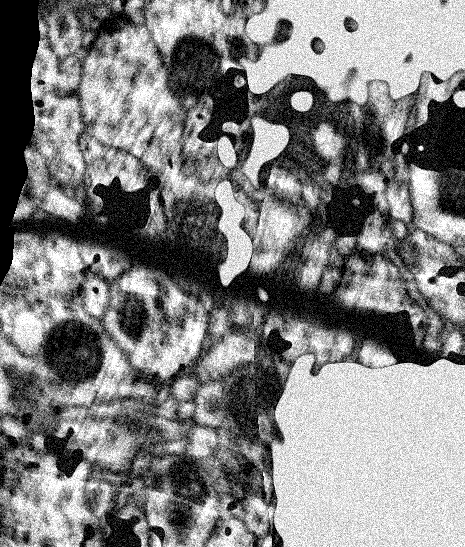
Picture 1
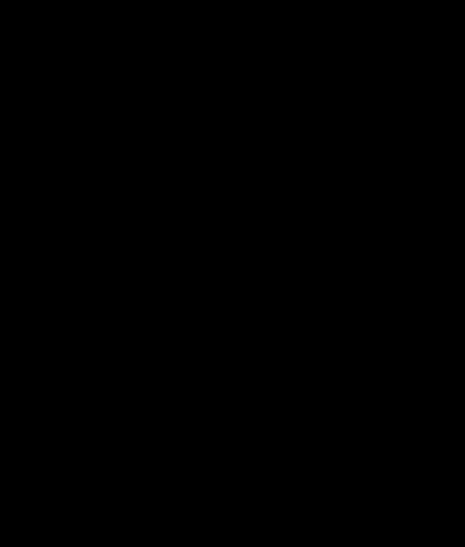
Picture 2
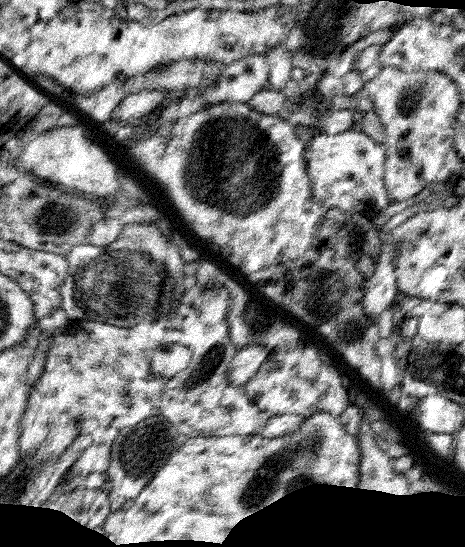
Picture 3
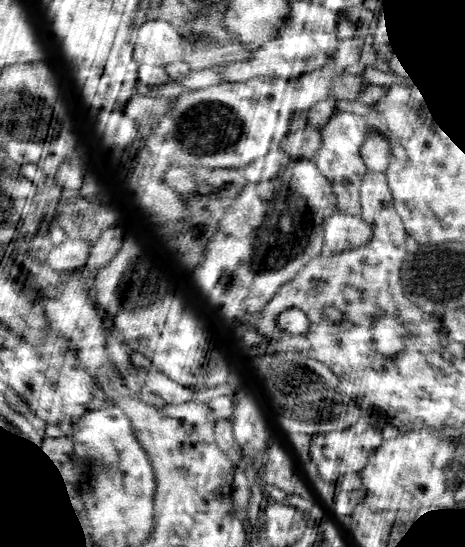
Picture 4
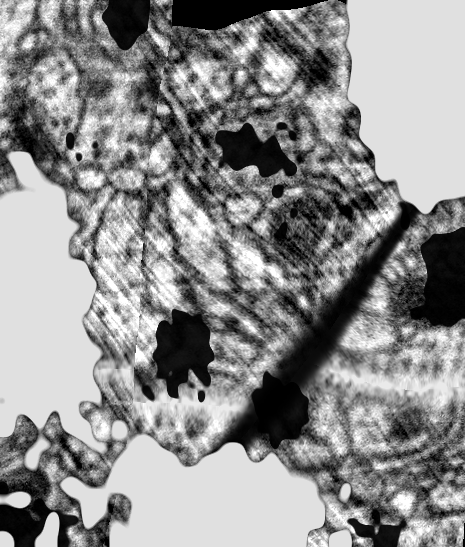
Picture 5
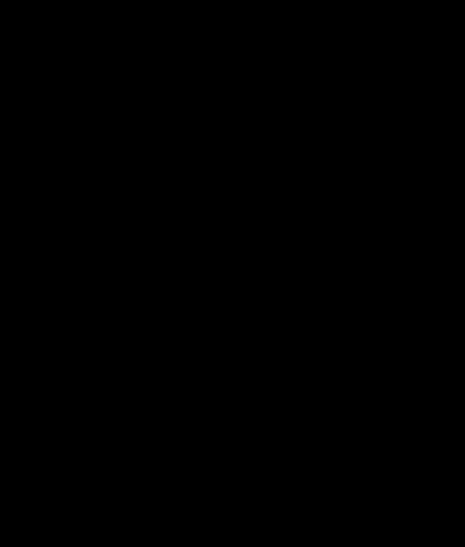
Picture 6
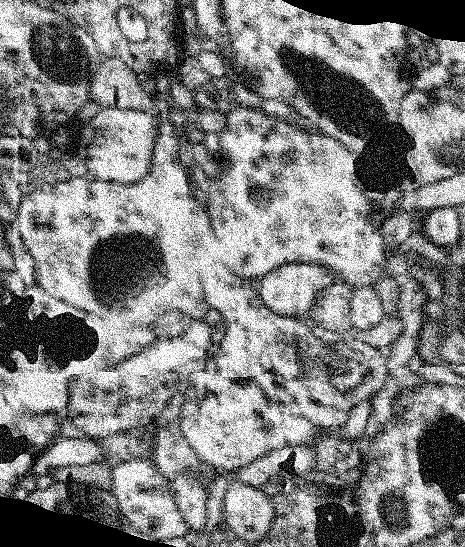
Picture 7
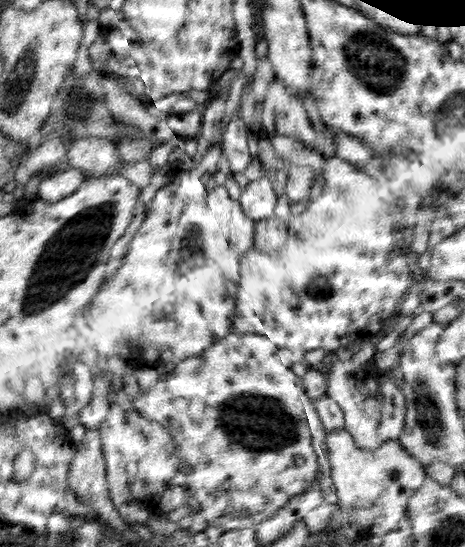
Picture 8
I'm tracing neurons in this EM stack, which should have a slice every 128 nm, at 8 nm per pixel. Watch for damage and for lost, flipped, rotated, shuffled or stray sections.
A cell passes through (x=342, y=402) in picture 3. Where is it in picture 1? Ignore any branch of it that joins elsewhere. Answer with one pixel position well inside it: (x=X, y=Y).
(x=160, y=328)

